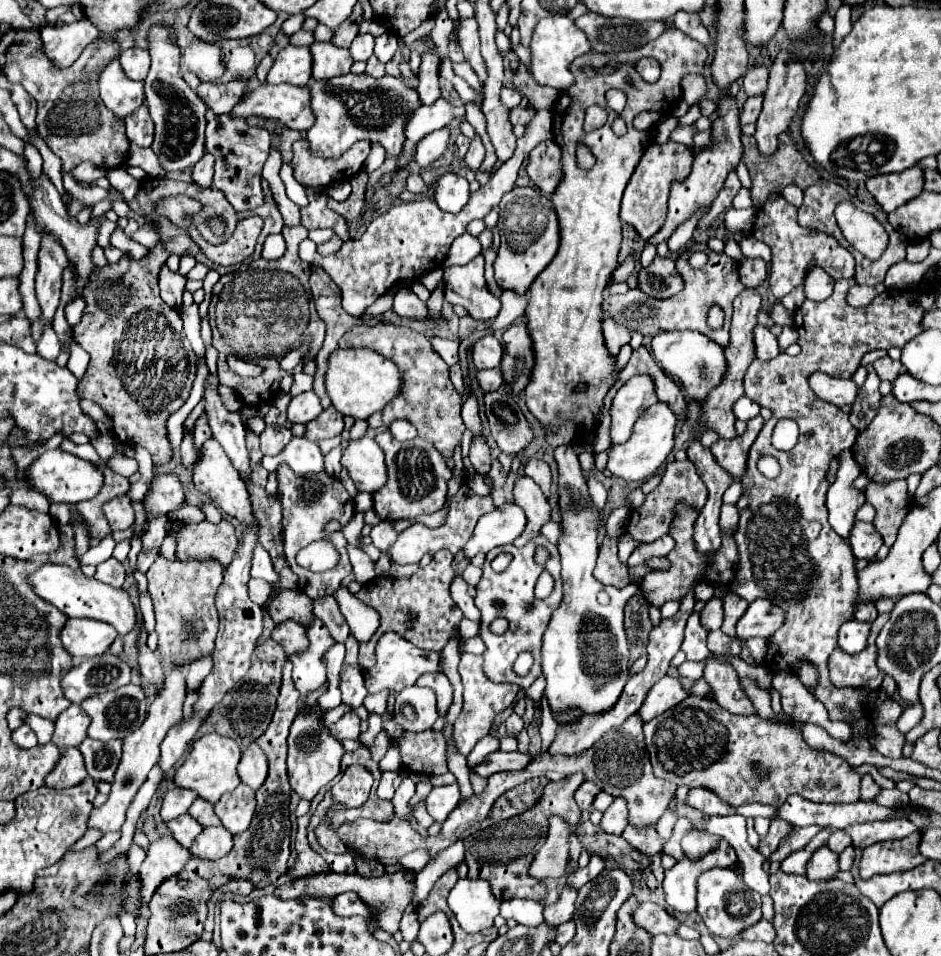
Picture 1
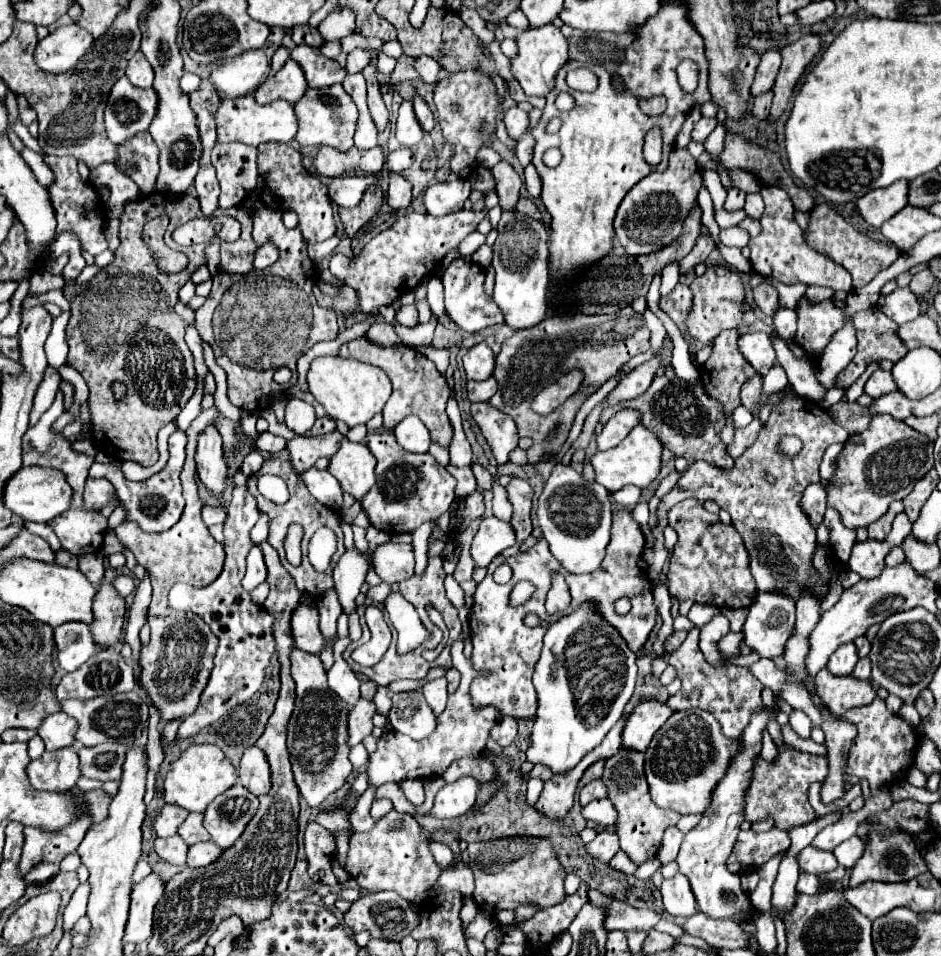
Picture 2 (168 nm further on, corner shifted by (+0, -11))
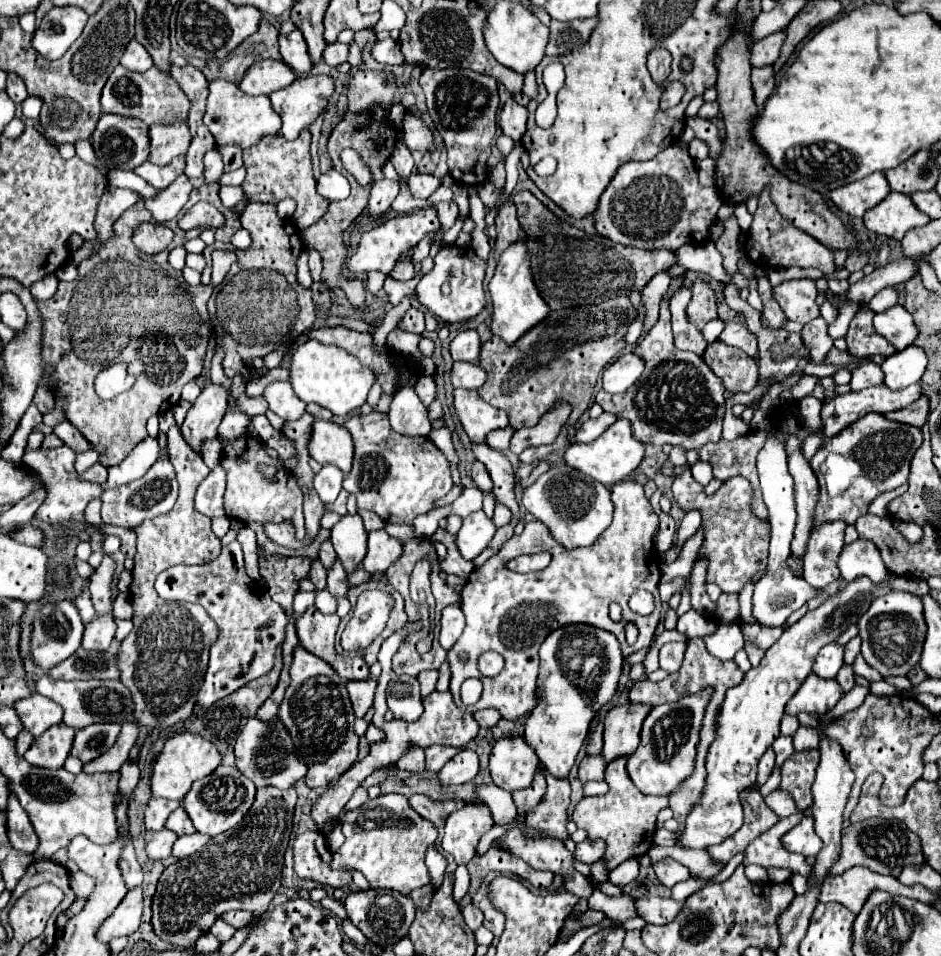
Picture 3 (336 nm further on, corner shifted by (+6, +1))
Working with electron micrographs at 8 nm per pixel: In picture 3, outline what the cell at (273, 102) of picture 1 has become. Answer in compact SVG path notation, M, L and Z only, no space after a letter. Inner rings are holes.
M215 80L209 84L205 126L215 136L217 144L239 144L241 148L253 146L263 134L277 134L281 130L281 116L273 112L271 100L267 96L249 96L239 90L237 84Z

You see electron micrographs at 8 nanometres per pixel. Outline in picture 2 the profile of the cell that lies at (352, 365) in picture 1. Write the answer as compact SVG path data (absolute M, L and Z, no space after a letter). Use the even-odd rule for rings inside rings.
M339 356L315 358L307 374L307 386L315 400L323 404L325 412L335 420L345 422L349 428L357 424L367 424L377 412L383 410L385 402L391 396L391 380L387 378L387 374L383 374L383 370Z

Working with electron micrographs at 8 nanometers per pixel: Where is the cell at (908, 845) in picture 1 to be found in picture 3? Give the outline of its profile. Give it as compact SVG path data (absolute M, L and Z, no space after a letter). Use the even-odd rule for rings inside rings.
M869 818L859 824L849 824L843 828L841 838L841 856L833 864L833 876L853 868L853 866L867 866L879 874L899 876L901 870L909 864L923 864L925 856L921 852L919 836L913 834L903 822L899 820L883 820L883 818Z

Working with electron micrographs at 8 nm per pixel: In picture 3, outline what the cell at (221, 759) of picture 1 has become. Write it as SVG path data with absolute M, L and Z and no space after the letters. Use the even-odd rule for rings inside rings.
M179 732L171 738L167 738L161 754L157 756L153 764L153 776L151 776L151 790L155 798L169 798L169 800L183 800L189 792L191 784L195 780L201 780L209 776L217 766L221 764L221 752L215 744L209 740L191 734L191 732Z

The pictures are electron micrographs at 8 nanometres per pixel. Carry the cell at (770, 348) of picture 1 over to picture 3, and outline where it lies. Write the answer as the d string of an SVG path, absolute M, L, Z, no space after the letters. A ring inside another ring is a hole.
M727 324L719 334L719 340L727 346L743 350L747 356L757 356L757 336L753 336L753 332L749 332L745 324Z

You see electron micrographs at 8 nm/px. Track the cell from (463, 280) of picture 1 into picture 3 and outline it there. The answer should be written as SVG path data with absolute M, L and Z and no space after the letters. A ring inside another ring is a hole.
M445 246L437 256L435 256L435 266L429 274L421 278L417 284L417 298L419 302L437 318L441 318L447 324L455 322L465 322L473 316L477 316L485 304L485 292L483 292L483 278L485 278L485 262L477 258L477 254L471 248L457 248L457 246ZM443 282L449 282L451 292L443 294L441 286Z

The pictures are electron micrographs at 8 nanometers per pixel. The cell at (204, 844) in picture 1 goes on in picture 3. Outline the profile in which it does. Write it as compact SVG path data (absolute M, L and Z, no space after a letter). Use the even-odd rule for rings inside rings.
M199 832L191 834L191 836L181 836L175 844L173 844L173 856L175 858L187 858L191 854L195 854L197 850L201 850L205 844L209 842L209 836L203 836Z

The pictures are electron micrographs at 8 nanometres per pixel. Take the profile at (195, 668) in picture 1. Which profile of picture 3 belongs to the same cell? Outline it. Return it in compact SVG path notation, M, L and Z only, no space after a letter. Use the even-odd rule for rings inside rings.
M127 760L127 762L121 766L119 774L121 774L121 780L119 780L119 790L123 790L123 792L131 794L131 792L135 790L137 782L139 782L139 764L137 764L137 762Z

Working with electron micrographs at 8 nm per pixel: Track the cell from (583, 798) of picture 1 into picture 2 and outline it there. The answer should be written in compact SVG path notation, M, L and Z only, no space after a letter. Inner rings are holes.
M593 780L581 788L581 798L579 798L581 806L585 806L597 798L607 798L607 786L601 780Z

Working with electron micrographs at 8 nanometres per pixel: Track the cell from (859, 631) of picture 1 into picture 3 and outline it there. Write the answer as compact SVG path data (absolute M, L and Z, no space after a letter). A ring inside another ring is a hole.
M835 642L825 644L817 654L817 664L813 666L813 672L817 672L821 678L835 678L835 674L843 666L841 652L843 652L843 646Z

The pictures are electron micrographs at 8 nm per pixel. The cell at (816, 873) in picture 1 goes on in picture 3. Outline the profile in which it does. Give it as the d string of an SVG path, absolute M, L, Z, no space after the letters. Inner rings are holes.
M805 816L795 828L791 828L781 838L781 842L783 842L785 850L797 852L797 854L803 854L803 856L817 856L817 852L823 846L821 838L813 830L813 818L811 816Z

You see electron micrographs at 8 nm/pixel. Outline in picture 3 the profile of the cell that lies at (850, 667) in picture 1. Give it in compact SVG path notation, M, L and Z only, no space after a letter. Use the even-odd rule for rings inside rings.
M811 672L797 690L797 696L793 696L793 700L789 700L789 704L785 706L785 712L789 712L791 716L799 712L825 714L833 710L841 698L843 698L843 688L835 678L821 680L815 672Z

